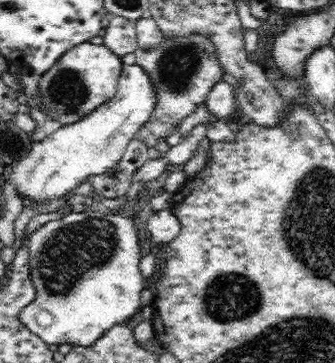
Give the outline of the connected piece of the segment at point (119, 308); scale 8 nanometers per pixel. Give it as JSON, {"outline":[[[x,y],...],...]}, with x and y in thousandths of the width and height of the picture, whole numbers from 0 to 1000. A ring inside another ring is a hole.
{"outline":[[[301,573],[215,581],[119,623],[81,669],[90,766],[107,796],[107,815],[81,846],[60,851],[57,879],[66,898],[116,926],[140,950],[272,956],[310,926],[310,915],[346,893],[382,887],[415,854],[418,810],[436,777],[412,741],[424,702],[406,628],[400,592],[376,581],[337,590],[334,581]]]}

